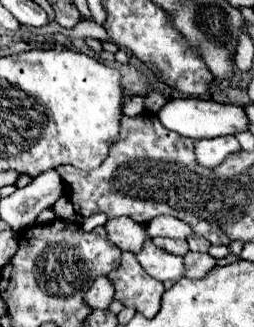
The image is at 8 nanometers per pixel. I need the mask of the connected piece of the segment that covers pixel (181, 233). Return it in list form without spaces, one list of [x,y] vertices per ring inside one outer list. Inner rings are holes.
[[[156,217],[154,221],[150,221],[150,225],[146,227],[150,237],[172,237],[172,239],[188,239],[194,235],[192,227],[178,221],[176,217]]]

